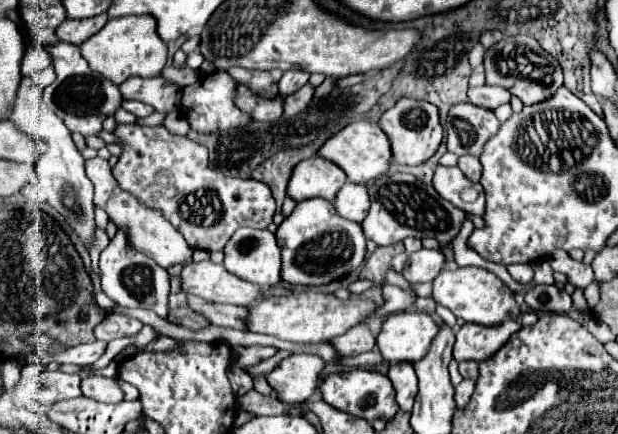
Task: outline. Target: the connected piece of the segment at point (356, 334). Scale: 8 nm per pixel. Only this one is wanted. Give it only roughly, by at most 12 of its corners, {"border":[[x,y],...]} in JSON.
{"border":[[366,323],[336,337],[340,355],[356,357],[372,351],[376,337]]}

